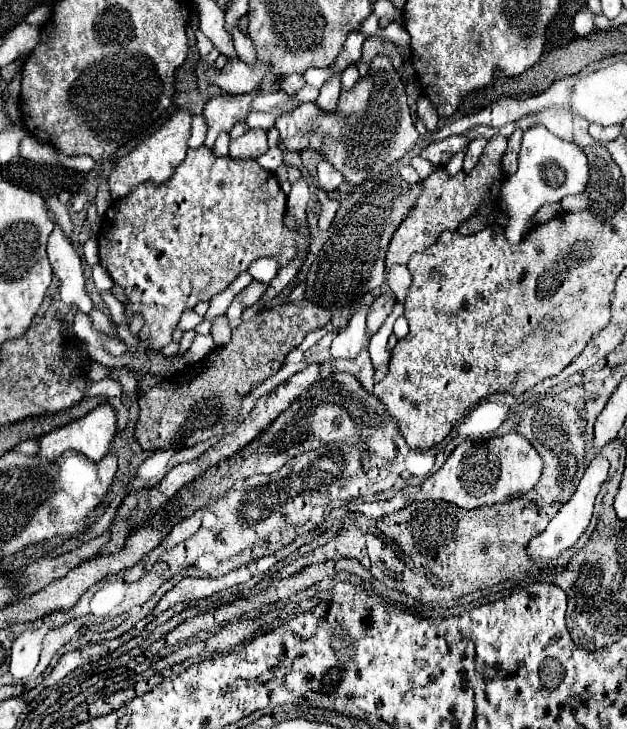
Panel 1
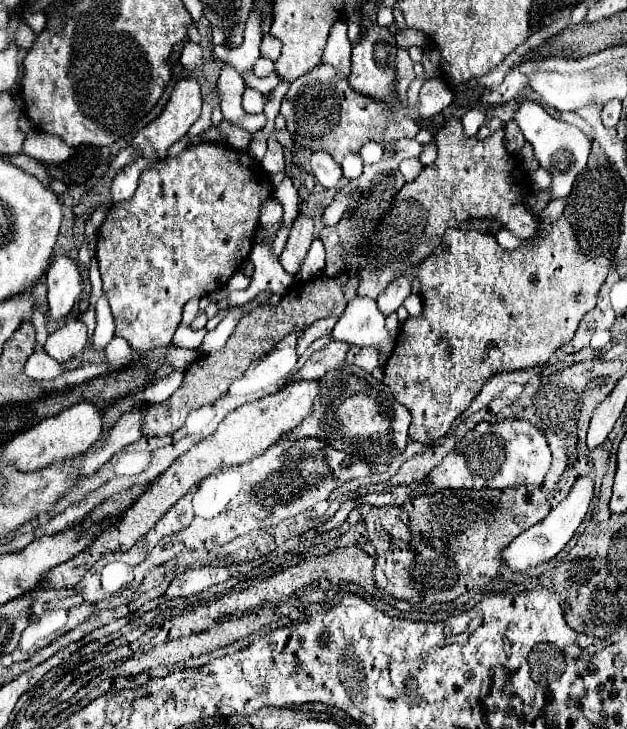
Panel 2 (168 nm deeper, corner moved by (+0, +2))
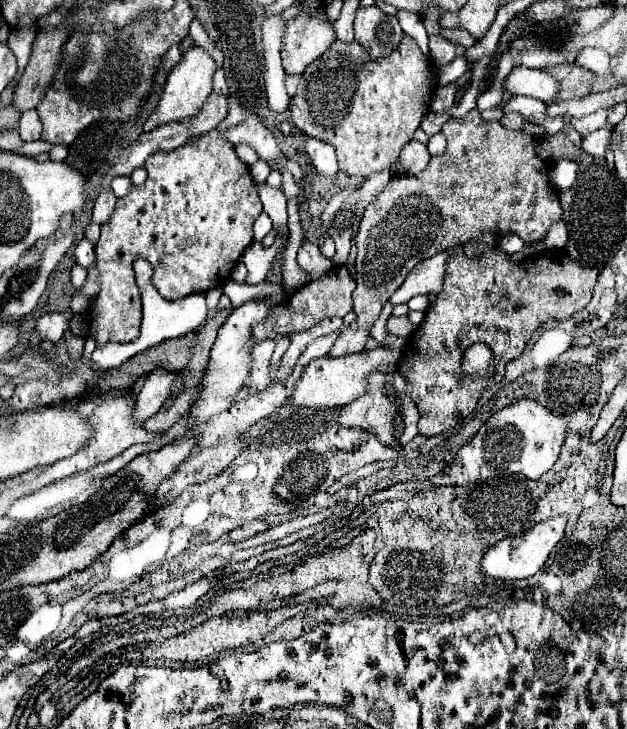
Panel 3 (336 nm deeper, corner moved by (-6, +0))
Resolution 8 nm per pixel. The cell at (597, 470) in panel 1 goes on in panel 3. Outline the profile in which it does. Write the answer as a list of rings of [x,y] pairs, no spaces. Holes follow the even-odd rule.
[[[553,517],[549,521],[537,523],[535,527],[531,527],[529,531],[525,531],[521,535],[507,537],[507,539],[495,543],[493,547],[487,549],[487,553],[481,559],[481,567],[479,567],[481,573],[487,577],[493,577],[493,579],[503,579],[503,581],[533,577],[543,567],[543,563],[547,561],[553,547],[561,541],[563,531],[565,531],[565,521],[567,521],[565,517]]]

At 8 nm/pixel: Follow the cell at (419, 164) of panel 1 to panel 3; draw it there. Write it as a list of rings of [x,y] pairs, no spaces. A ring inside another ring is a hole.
[[[441,131],[435,133],[433,137],[429,137],[427,147],[429,147],[429,153],[431,153],[431,155],[439,155],[439,153],[443,153],[443,151],[445,151],[445,135],[443,135]]]

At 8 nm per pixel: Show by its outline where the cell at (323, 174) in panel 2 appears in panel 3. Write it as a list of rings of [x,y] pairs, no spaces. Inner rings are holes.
[[[305,137],[305,151],[311,157],[317,173],[333,177],[339,167],[337,167],[337,157],[335,157],[335,147],[329,143],[323,143],[315,137]]]

